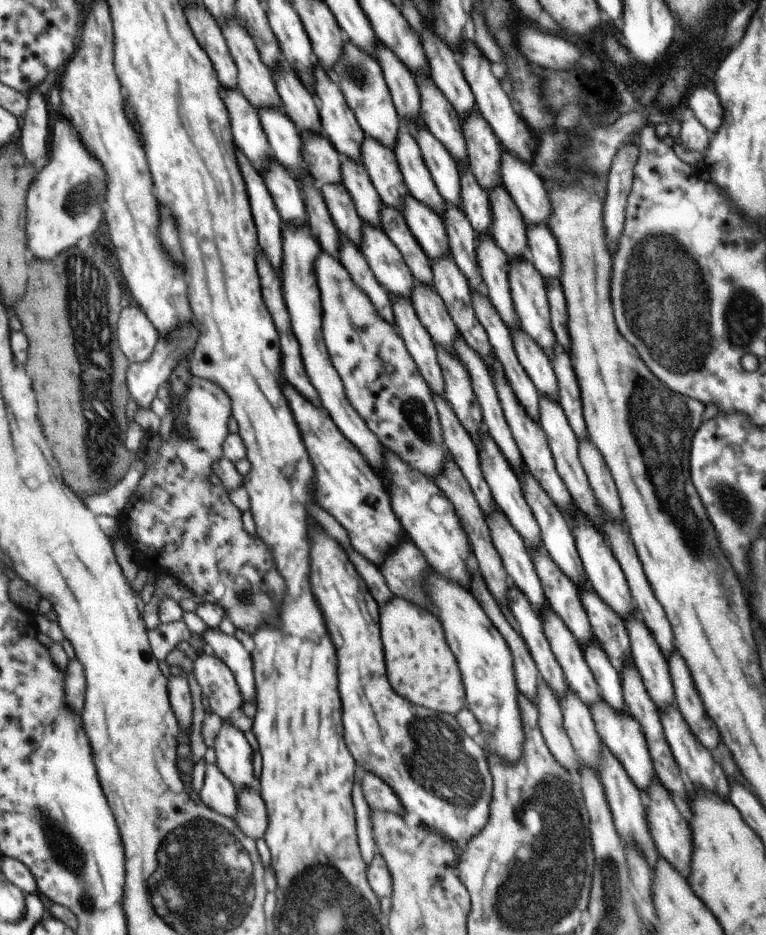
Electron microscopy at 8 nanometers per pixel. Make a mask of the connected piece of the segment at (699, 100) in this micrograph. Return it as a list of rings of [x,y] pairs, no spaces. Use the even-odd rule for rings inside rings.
[[[695,88],[689,98],[685,98],[684,104],[687,102],[693,116],[701,123],[709,134],[715,132],[715,128],[719,128],[721,124],[721,106],[719,100],[715,96],[715,92],[705,90],[705,88]]]

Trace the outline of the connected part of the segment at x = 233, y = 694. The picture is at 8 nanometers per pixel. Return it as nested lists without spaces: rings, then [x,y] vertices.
[[[198,652],[193,661],[193,675],[213,711],[225,721],[245,704],[234,672],[216,654]]]

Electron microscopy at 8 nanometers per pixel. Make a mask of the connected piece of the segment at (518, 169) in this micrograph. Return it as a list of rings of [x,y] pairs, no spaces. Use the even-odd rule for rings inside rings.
[[[500,144],[499,183],[506,189],[522,212],[527,224],[545,223],[549,204],[539,176],[519,157]]]

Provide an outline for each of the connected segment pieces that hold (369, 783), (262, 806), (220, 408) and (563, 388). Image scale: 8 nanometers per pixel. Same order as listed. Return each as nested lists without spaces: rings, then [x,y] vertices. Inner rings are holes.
[[[365,772],[363,780],[361,780],[361,790],[363,790],[363,798],[365,798],[365,802],[371,811],[405,814],[398,796],[393,794],[393,790],[387,786],[387,783],[377,778],[377,776]]]
[[[259,787],[240,790],[236,816],[240,829],[252,839],[264,838],[269,824],[268,808]]]
[[[191,377],[188,380],[188,385],[186,386],[186,391],[183,393],[182,399],[180,400],[180,412],[182,413],[182,422],[184,423],[184,430],[181,434],[177,431],[173,431],[170,435],[170,439],[168,441],[163,441],[160,449],[158,450],[159,458],[155,463],[157,464],[183,464],[183,478],[185,478],[185,482],[183,484],[167,484],[165,488],[163,486],[157,486],[157,490],[153,490],[153,494],[149,492],[149,504],[147,504],[147,492],[143,494],[143,500],[145,502],[139,502],[137,504],[137,510],[133,510],[135,512],[135,516],[131,514],[131,534],[137,538],[137,546],[134,548],[141,548],[141,552],[145,552],[145,557],[147,556],[147,550],[145,550],[145,540],[153,540],[153,536],[151,536],[151,532],[153,530],[157,530],[157,536],[155,536],[155,540],[159,540],[161,538],[161,542],[163,542],[163,546],[159,544],[157,548],[153,548],[153,550],[163,550],[163,556],[159,558],[159,564],[161,566],[165,566],[165,562],[167,562],[167,574],[175,577],[178,581],[182,582],[185,587],[193,592],[193,595],[197,598],[203,600],[203,602],[209,603],[219,603],[226,612],[227,618],[233,622],[234,626],[237,626],[239,630],[243,630],[243,632],[247,632],[247,634],[255,634],[261,626],[263,626],[263,622],[267,624],[267,618],[269,618],[269,624],[271,626],[275,626],[275,622],[277,622],[277,618],[279,618],[279,614],[281,614],[281,606],[283,606],[283,598],[285,598],[285,592],[287,592],[287,582],[285,582],[285,578],[279,574],[279,570],[277,570],[277,564],[275,564],[275,558],[273,558],[273,552],[271,552],[271,548],[261,540],[261,538],[255,538],[255,536],[251,536],[247,530],[245,530],[245,526],[243,526],[243,512],[231,502],[231,498],[229,498],[229,492],[223,488],[223,486],[217,486],[211,482],[211,473],[213,473],[213,464],[216,463],[221,457],[223,457],[224,452],[224,442],[227,438],[227,434],[229,434],[229,428],[227,428],[227,420],[231,418],[231,398],[229,398],[229,394],[227,392],[223,392],[223,388],[219,388],[219,386],[215,386],[213,382],[209,382],[209,380],[205,380],[205,378],[201,377]],[[149,506],[153,506],[153,510],[155,510],[155,514],[157,514],[157,518],[161,518],[159,522],[161,524],[151,524],[151,528],[153,530],[145,530],[145,528],[149,528],[147,524],[149,524]],[[247,594],[251,594],[253,596],[253,600],[249,600],[249,598],[245,598]]]
[[[555,342],[551,351],[550,363],[557,383],[557,401],[563,409],[567,422],[577,440],[586,436],[585,418],[582,416],[581,389],[578,387],[577,374],[569,364],[567,352]]]

